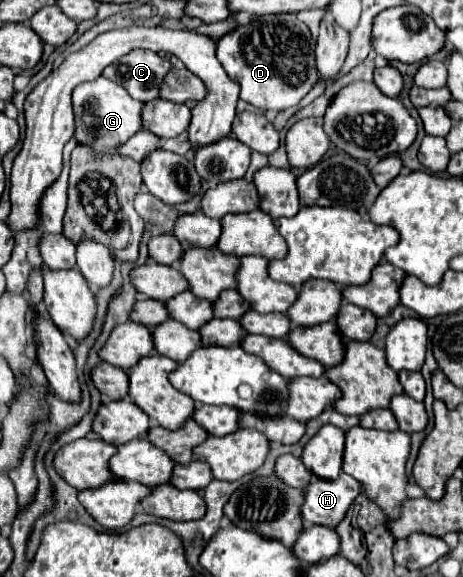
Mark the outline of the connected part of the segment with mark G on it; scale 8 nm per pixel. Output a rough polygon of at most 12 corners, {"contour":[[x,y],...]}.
{"contour":[[100,76],[74,94],[74,138],[114,154],[142,128],[142,102]]}

